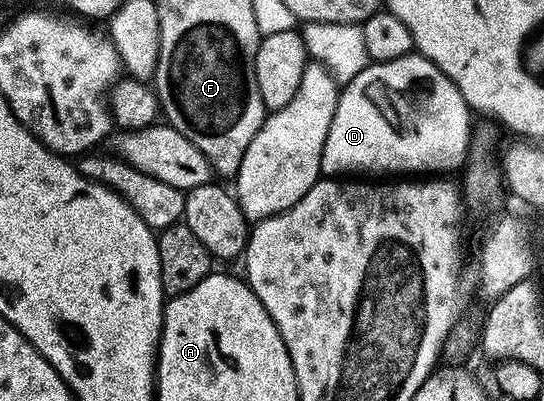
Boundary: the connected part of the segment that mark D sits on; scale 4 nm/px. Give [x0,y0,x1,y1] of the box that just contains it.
[320,53,472,175]

